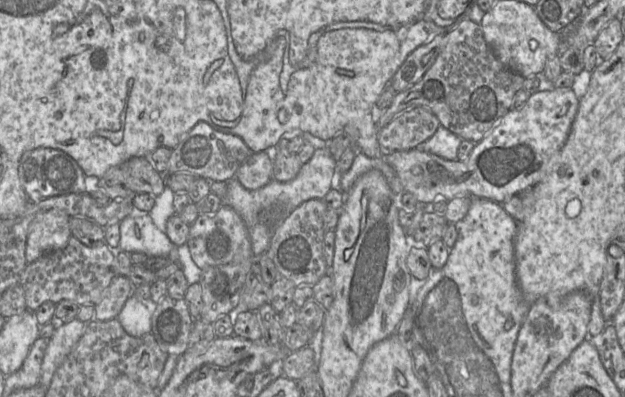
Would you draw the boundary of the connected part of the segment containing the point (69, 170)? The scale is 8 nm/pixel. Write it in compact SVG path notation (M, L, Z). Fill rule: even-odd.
M36 148L25 152L19 162L20 183L32 203L71 193L87 192L86 175L79 164L67 153L54 148Z

